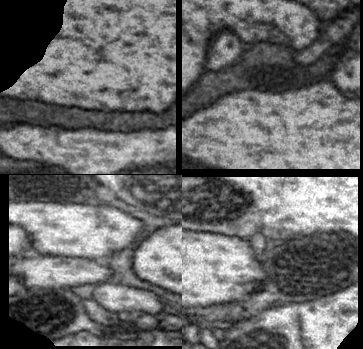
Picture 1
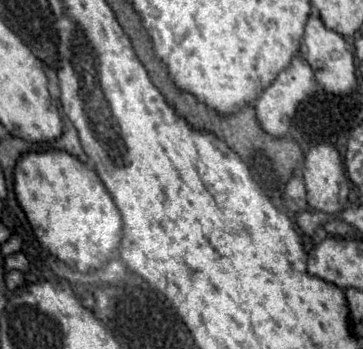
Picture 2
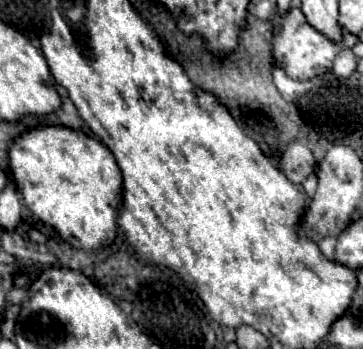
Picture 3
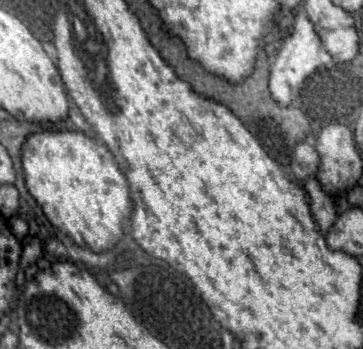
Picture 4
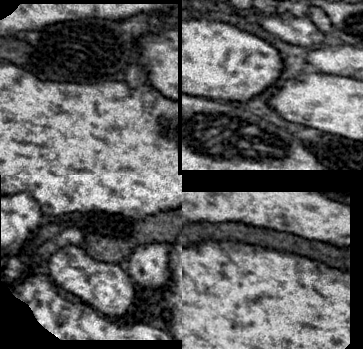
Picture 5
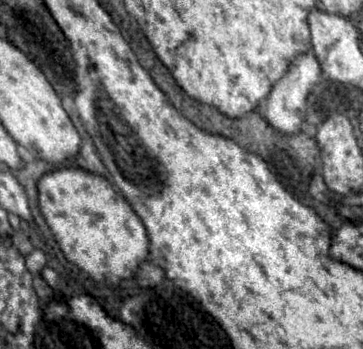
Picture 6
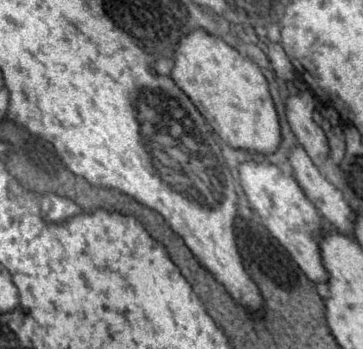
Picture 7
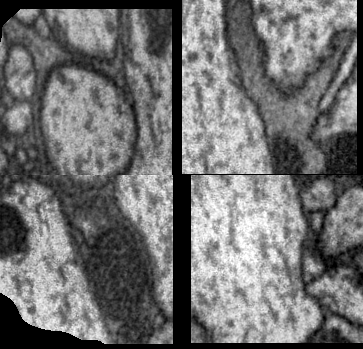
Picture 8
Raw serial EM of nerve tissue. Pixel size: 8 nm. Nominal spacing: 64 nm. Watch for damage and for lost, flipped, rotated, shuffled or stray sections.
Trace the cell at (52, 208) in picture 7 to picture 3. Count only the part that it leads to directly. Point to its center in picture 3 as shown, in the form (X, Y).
(305, 54)

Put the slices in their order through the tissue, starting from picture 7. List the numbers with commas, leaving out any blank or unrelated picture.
7, 1, 5, 6, 2, 4, 8, 3

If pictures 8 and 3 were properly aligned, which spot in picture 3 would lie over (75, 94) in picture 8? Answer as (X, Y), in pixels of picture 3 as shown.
(50, 166)

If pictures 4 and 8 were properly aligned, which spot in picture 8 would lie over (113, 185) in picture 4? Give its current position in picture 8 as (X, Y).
(121, 154)

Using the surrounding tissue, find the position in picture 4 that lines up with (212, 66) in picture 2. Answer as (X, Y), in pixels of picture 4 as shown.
(219, 45)

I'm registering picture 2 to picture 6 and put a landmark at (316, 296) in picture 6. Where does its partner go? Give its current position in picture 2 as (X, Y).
(287, 309)

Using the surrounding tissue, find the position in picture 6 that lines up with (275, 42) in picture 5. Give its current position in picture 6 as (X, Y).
(41, 206)

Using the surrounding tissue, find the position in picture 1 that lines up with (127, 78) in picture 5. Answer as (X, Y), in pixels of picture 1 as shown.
(258, 245)

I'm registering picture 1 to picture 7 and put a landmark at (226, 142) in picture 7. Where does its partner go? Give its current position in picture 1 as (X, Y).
(179, 229)

